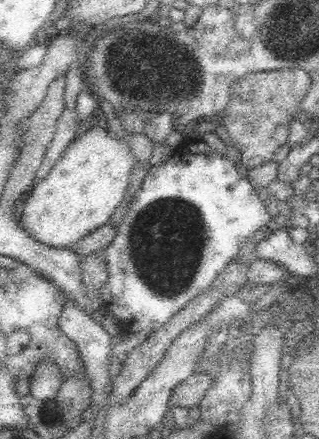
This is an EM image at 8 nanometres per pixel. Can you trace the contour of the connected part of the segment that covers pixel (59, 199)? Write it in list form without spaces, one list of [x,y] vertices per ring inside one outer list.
[[[101,118],[93,121],[92,128],[69,142],[48,175],[23,199],[20,223],[39,242],[52,247],[71,246],[110,221],[127,195],[135,164],[129,145],[110,136]]]

